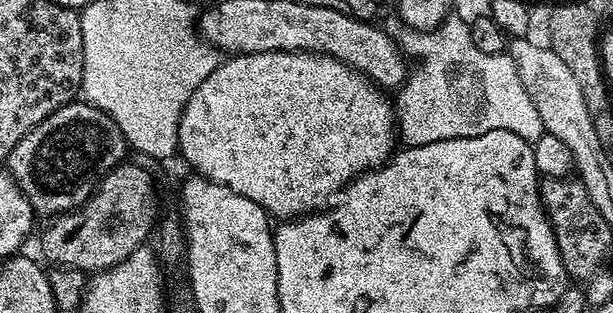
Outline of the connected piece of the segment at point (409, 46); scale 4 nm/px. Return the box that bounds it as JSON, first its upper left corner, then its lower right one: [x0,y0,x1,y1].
[394,17,545,147]

